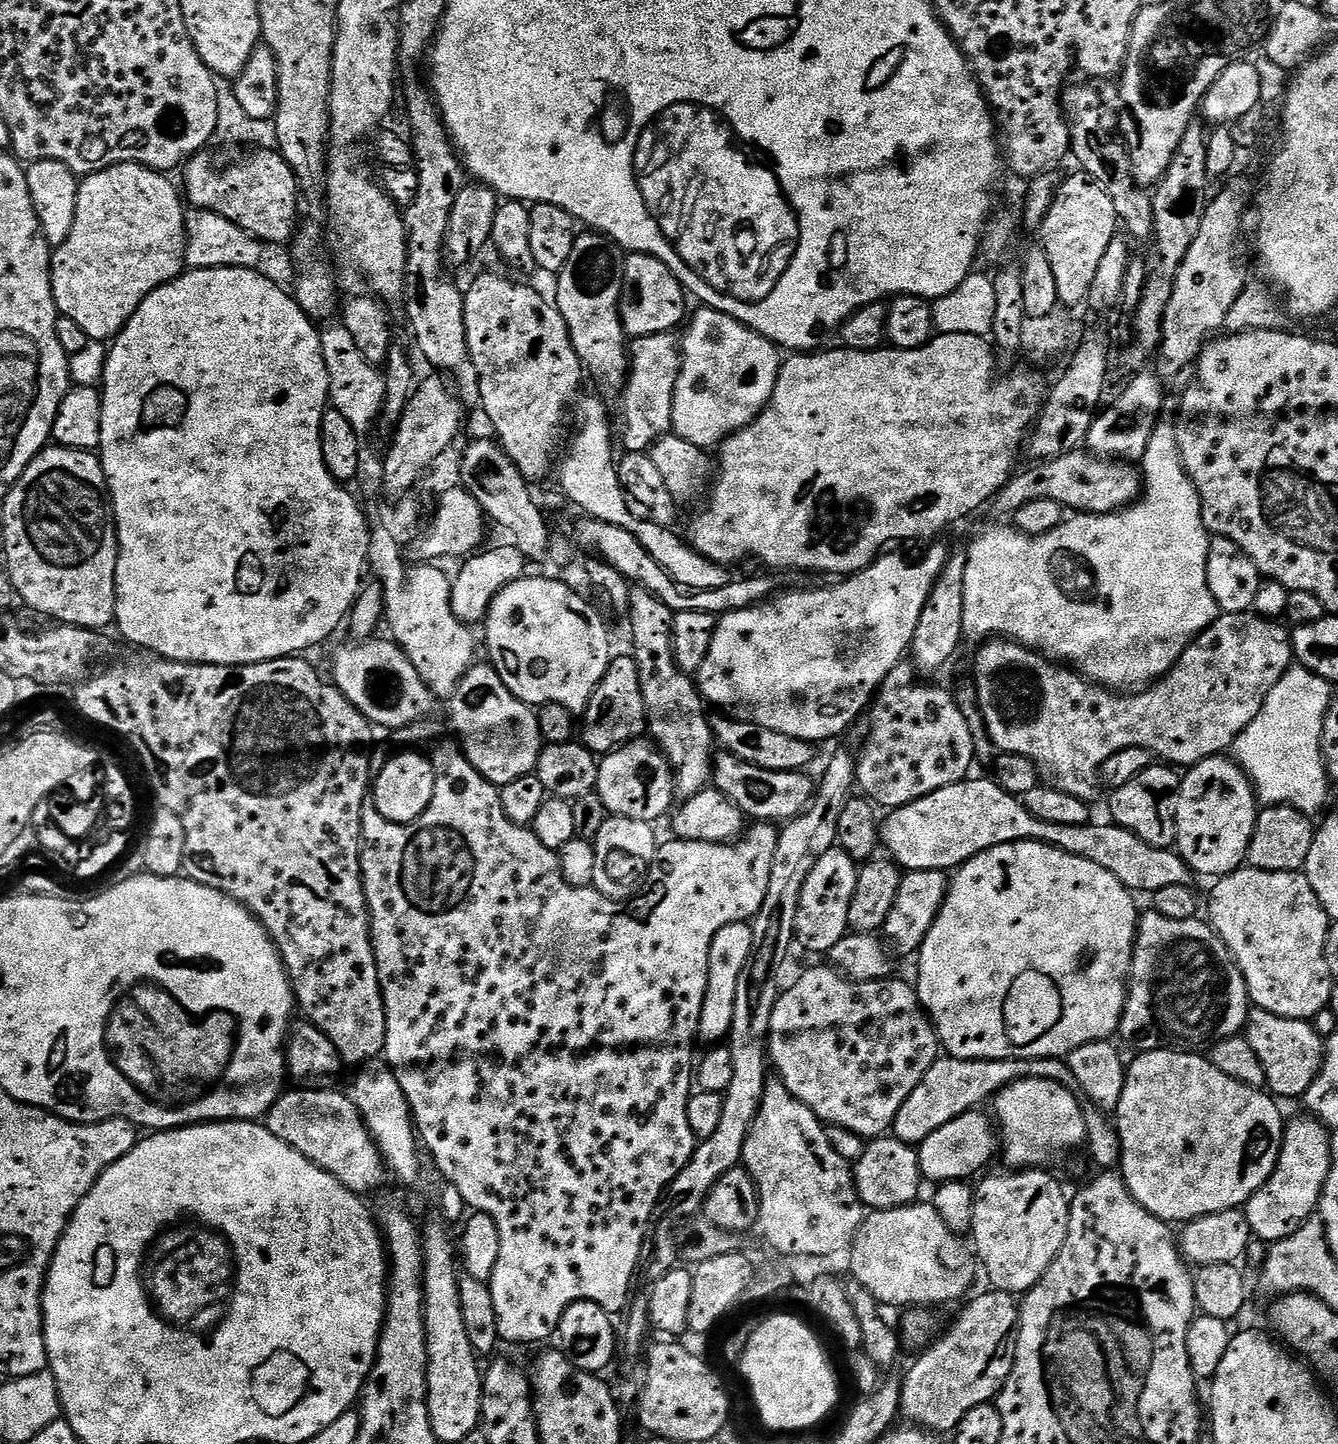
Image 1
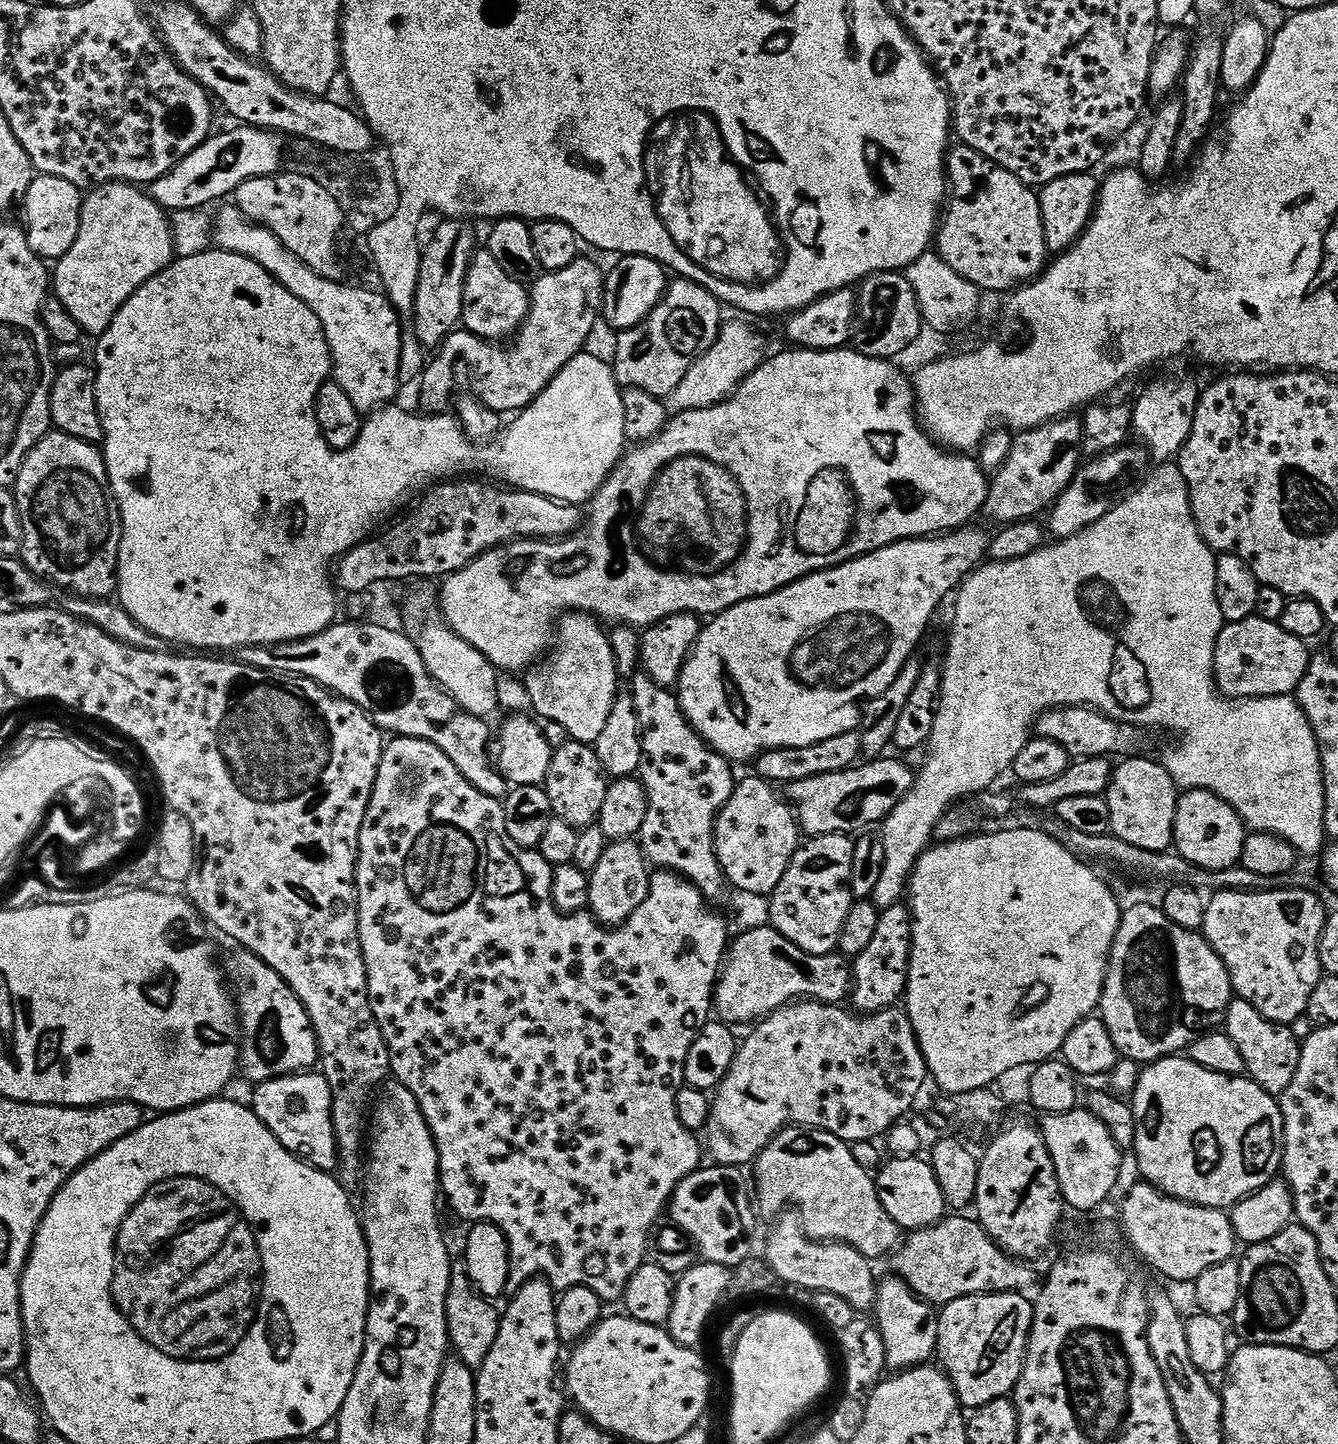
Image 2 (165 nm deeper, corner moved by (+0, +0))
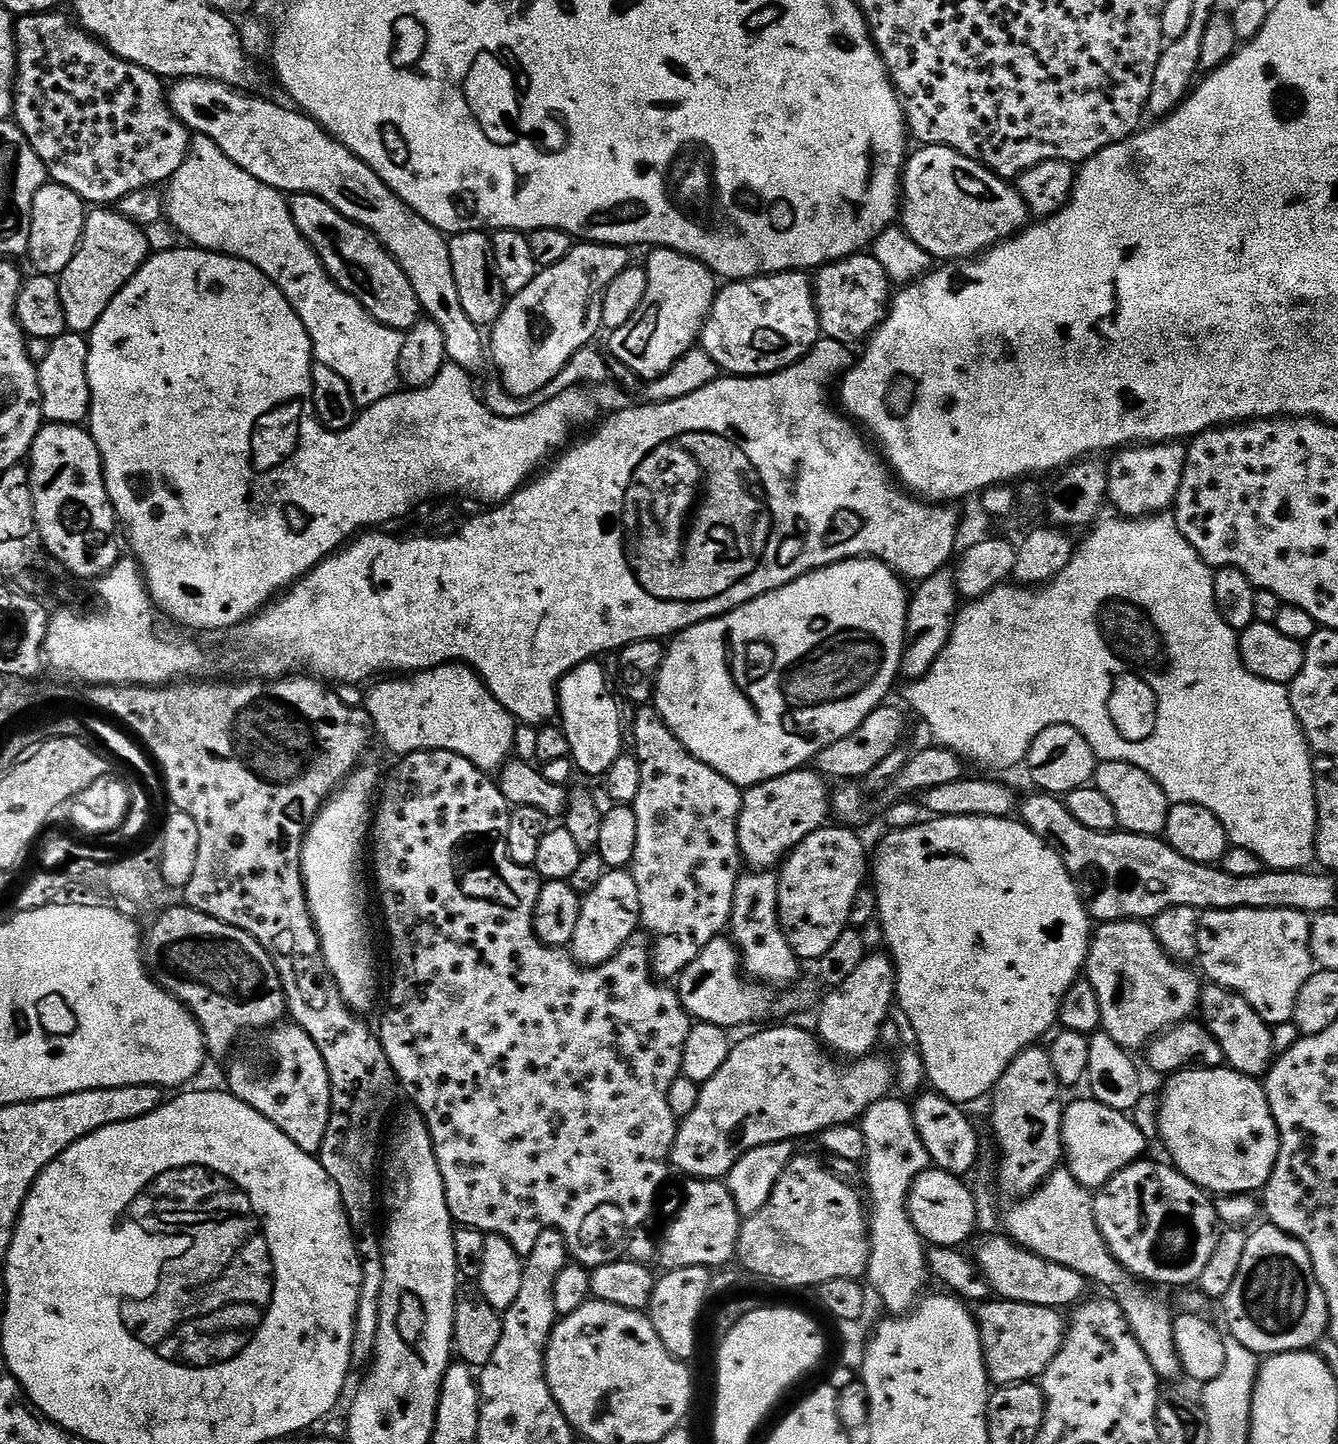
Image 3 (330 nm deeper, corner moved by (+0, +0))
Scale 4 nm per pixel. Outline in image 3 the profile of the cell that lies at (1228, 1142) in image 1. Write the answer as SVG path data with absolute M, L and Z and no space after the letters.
M1193 1066L1167 1077L1164 1093L1159 1093L1160 1135L1168 1147L1171 1163L1187 1180L1209 1194L1238 1196L1256 1194L1268 1185L1270 1174L1276 1169L1280 1149L1280 1131L1268 1105L1263 1083L1251 1076L1243 1076L1230 1067L1202 1068Z

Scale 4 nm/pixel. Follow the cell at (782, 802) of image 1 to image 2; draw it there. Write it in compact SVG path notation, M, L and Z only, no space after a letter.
M888 759L860 762L841 772L818 774L787 785L786 796L795 811L801 833L808 838L860 834L871 829L868 828L871 824L879 825L892 813L894 806L910 794L917 777L910 765Z

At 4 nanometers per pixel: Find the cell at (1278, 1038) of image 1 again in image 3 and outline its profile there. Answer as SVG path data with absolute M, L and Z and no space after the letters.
M1209 983L1200 994L1198 1016L1208 1029L1208 1033L1218 1042L1218 1046L1222 1046L1224 1064L1227 1067L1240 1072L1243 1076L1267 1076L1277 1055L1272 1041L1272 1028L1256 1013L1254 1006L1246 1002L1246 998L1228 988L1220 988L1214 983Z

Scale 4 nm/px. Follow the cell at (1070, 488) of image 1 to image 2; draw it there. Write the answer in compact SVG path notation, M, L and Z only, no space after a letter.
M965 526L956 529L955 532L946 532L927 538L913 538L899 540L897 544L891 544L880 548L876 552L868 552L864 556L858 556L855 560L848 560L844 564L837 564L834 568L825 568L822 572L813 572L810 576L804 576L801 580L795 580L792 584L780 588L777 592L771 592L758 598L750 598L746 602L738 602L738 606L727 608L719 616L711 617L703 625L696 645L688 655L686 666L680 675L678 685L678 699L680 709L684 716L692 724L692 728L698 733L716 753L729 762L737 765L755 761L757 756L770 750L779 748L797 748L798 746L814 746L818 742L826 742L826 738L838 738L838 734L857 731L862 724L862 708L865 702L878 698L890 687L890 682L898 678L902 666L913 659L916 647L932 620L932 615L940 608L944 599L951 597L959 589L962 581L971 576L981 564L985 563L988 556L990 543L989 533L984 533L977 526Z

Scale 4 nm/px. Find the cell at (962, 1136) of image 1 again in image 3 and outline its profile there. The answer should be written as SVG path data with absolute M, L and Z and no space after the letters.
M1091 1098L1069 1101L1065 1105L1063 1126L1064 1160L1069 1172L1084 1188L1099 1190L1122 1169L1141 1159L1148 1141L1137 1124L1125 1113L1116 1111Z

